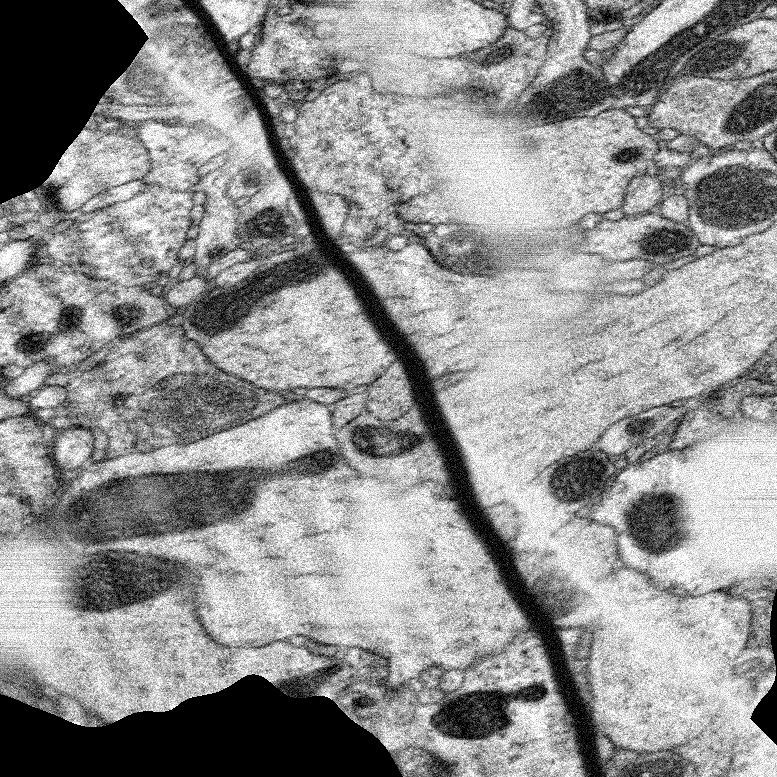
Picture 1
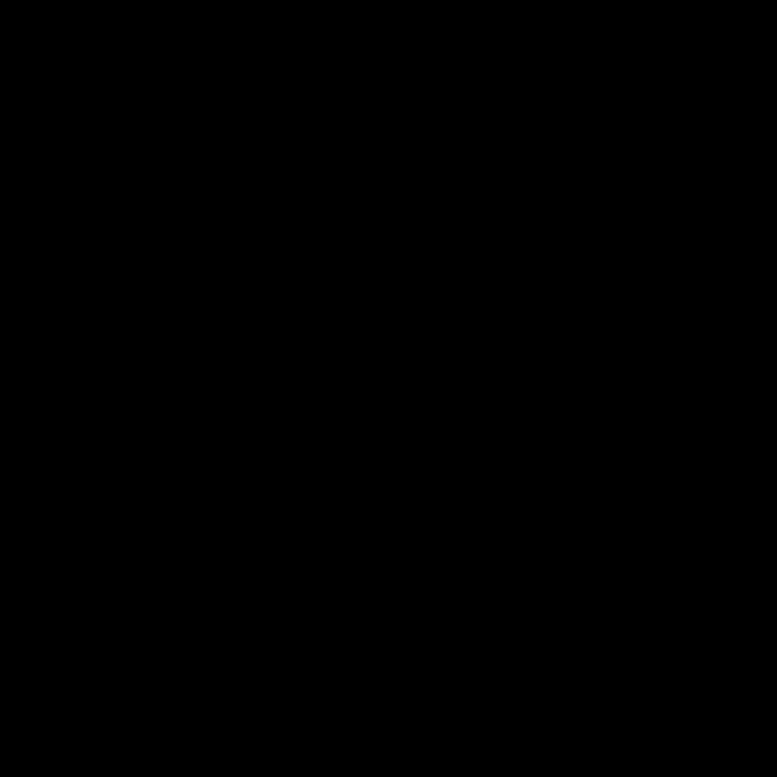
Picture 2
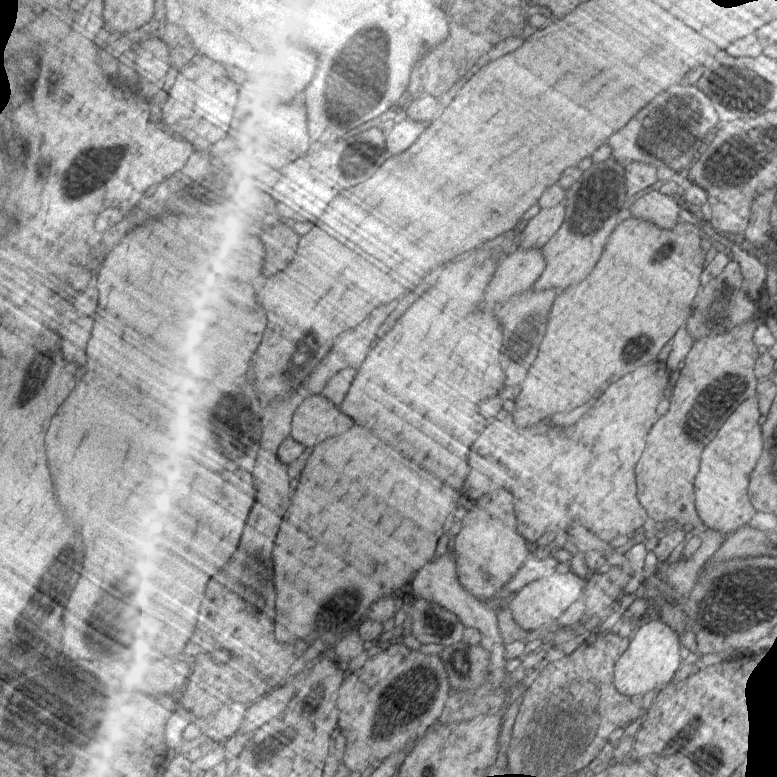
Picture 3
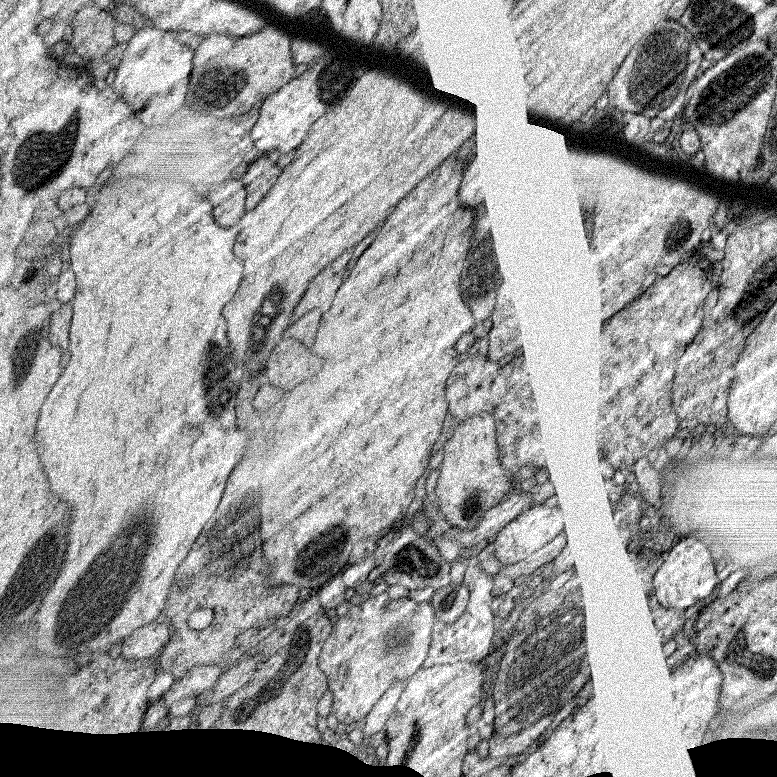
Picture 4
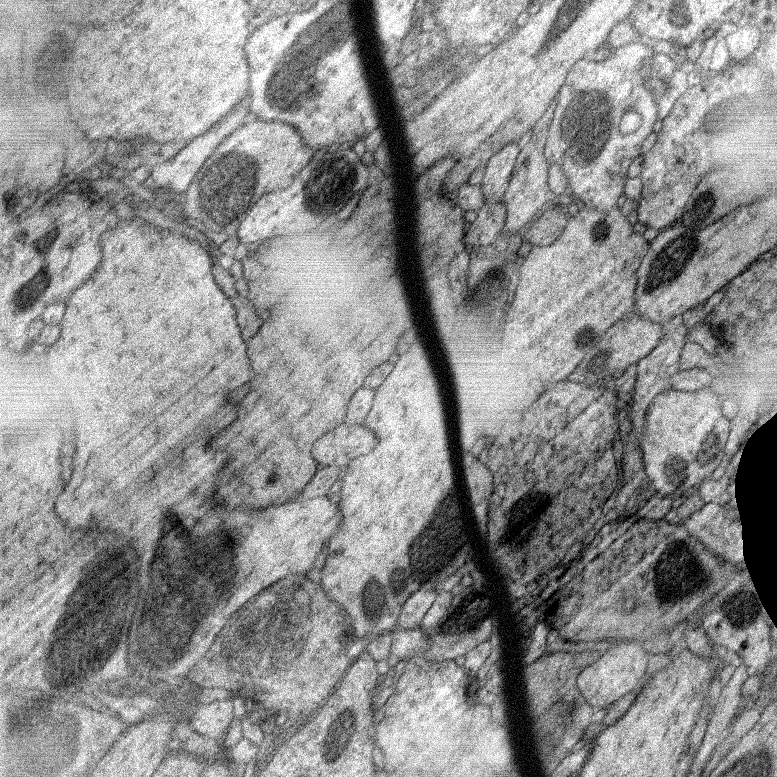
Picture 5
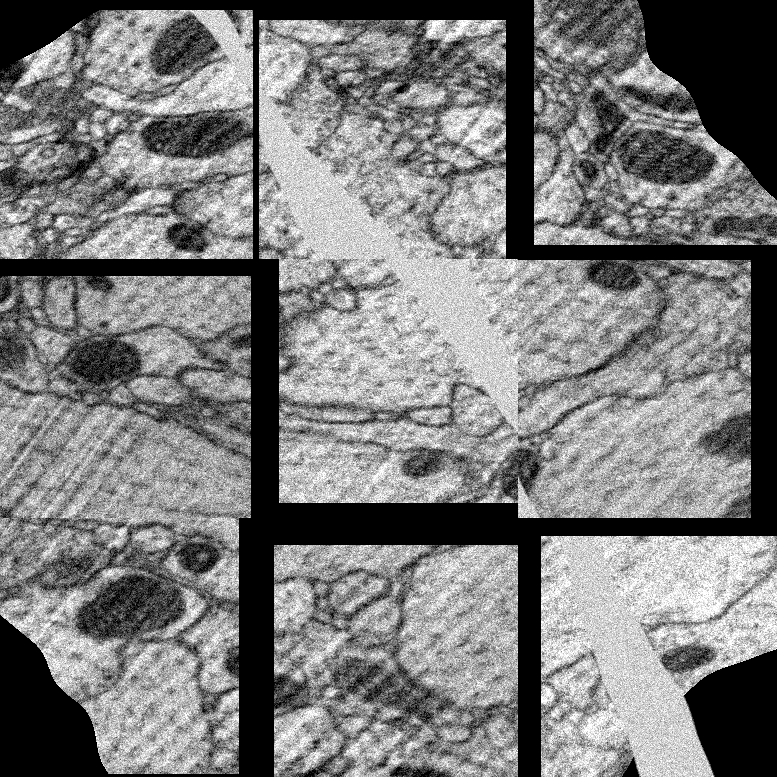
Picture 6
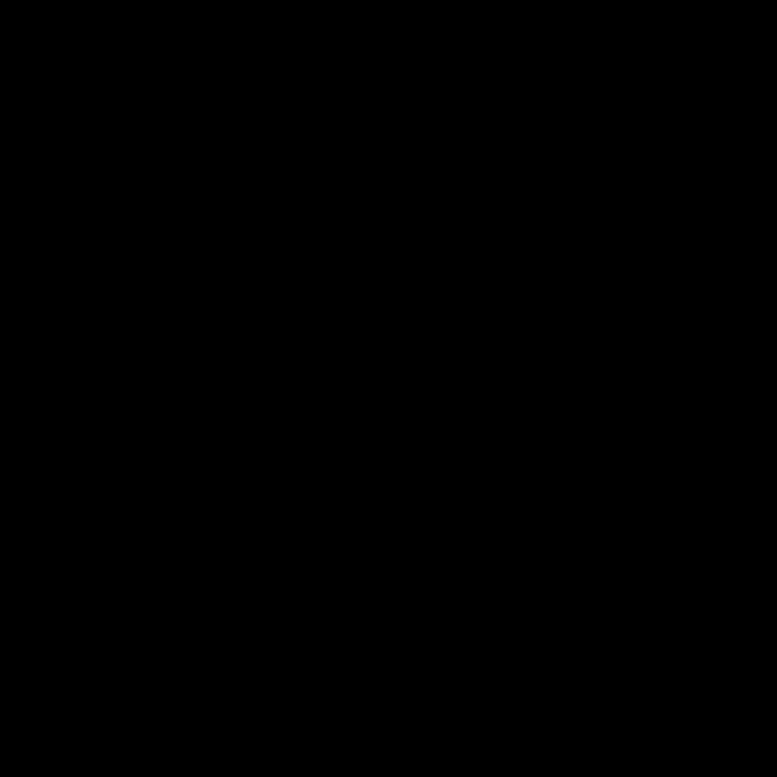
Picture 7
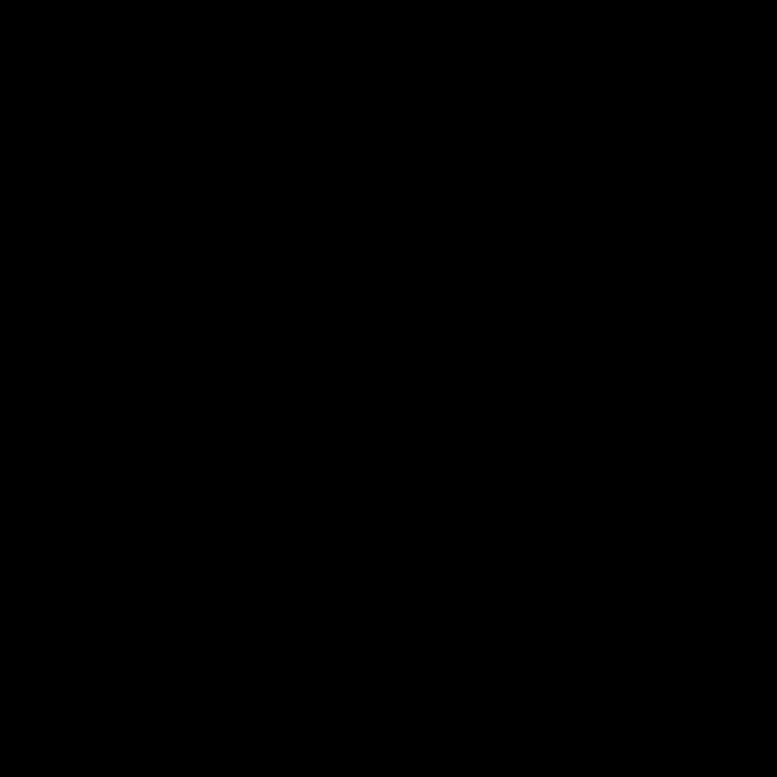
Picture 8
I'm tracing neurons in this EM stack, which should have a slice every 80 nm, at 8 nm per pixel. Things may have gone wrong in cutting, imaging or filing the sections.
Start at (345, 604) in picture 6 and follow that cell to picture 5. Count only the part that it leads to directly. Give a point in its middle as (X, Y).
(271, 267)

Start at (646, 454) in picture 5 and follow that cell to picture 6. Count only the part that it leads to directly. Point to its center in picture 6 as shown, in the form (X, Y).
(275, 70)

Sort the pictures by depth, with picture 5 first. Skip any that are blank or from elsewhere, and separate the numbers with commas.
5, 1, 4, 3, 6

